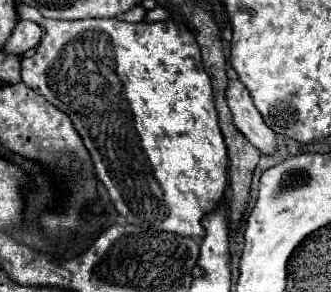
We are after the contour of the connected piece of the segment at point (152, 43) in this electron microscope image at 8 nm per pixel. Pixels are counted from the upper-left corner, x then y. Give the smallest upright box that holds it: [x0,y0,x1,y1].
[20,19,228,237]

